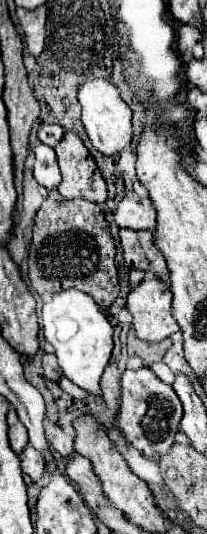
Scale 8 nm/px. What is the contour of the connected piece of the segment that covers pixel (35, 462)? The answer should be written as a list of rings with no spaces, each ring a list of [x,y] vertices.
[[[28,444],[24,448],[24,452],[20,454],[20,460],[22,460],[22,472],[28,474],[34,482],[42,478],[44,474],[44,466],[42,466],[42,456]]]

